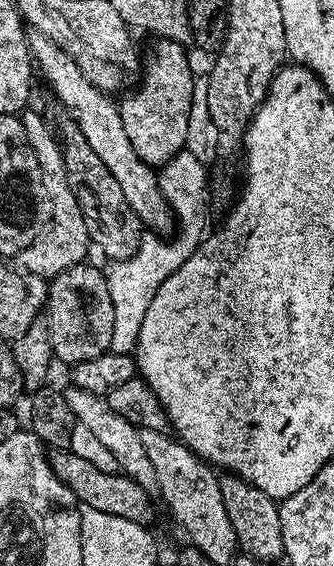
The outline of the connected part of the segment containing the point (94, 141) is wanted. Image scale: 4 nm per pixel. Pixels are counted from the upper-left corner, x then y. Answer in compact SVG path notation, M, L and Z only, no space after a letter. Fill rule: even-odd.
M32 33L29 38L31 57L37 68L43 72L44 78L51 85L53 93L59 97L63 110L71 116L85 134L94 152L101 156L102 163L112 172L117 183L121 184L122 194L126 197L133 211L148 231L160 236L171 236L176 233L177 223L171 205L165 200L159 187L158 173L133 152L133 144L129 144L129 136L125 136L125 128L121 124L119 107L108 95L99 90L77 68L73 56L66 54L61 47L53 44L44 34Z

